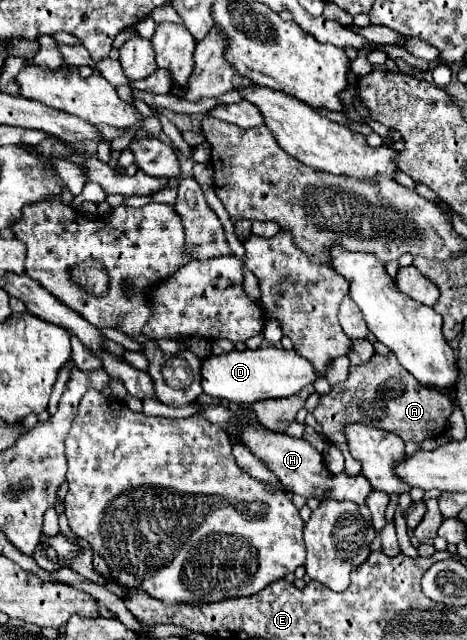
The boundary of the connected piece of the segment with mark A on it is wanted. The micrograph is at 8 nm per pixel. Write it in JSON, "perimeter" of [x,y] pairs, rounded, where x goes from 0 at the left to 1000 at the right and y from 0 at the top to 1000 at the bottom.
{"perimeter":[[[803,553],[786,569],[752,572],[747,591],[734,600],[709,606],[704,616],[687,619],[670,650],[692,669],[696,684],[709,694],[743,694],[734,669],[743,663],[786,663],[829,675],[846,675],[863,691],[901,694],[910,684],[931,684],[957,669],[966,647],[966,628],[953,616],[901,603],[846,559],[846,553]]]}

